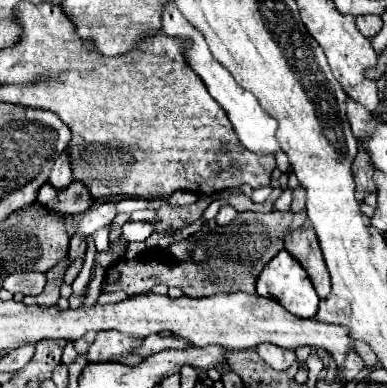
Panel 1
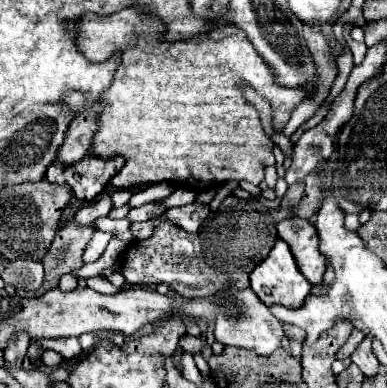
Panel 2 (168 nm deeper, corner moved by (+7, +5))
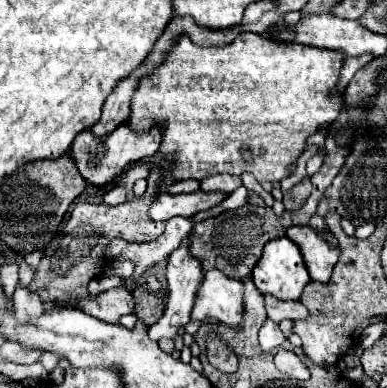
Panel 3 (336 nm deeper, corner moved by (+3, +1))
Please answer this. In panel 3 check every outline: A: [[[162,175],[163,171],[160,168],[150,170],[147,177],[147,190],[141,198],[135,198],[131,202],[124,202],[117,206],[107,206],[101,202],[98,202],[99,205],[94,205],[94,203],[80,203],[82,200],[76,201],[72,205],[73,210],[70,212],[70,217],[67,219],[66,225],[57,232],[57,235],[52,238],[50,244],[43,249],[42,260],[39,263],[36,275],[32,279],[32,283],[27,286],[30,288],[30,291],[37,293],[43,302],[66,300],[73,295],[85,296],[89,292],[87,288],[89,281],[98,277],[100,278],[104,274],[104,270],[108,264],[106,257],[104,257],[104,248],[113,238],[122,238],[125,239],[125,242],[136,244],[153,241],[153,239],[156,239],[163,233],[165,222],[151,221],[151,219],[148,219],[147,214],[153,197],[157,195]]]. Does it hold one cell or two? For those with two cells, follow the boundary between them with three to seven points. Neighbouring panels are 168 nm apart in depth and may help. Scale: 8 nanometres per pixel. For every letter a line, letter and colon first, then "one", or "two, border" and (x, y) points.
A: one

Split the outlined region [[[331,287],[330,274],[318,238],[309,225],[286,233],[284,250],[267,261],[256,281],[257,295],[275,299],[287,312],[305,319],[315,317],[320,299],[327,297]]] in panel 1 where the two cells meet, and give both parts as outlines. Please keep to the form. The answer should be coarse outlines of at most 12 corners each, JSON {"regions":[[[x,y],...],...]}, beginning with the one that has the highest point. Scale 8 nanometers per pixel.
{"regions":[[[288,231],[284,249],[307,271],[319,298],[332,285],[318,238]],[[285,249],[256,281],[298,318],[314,318],[320,298],[307,271]]]}

